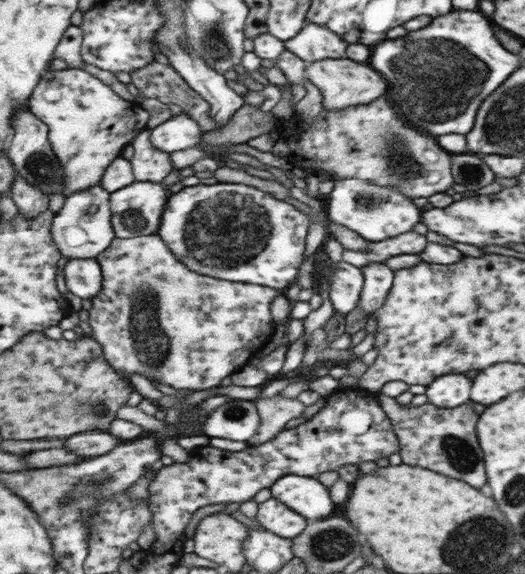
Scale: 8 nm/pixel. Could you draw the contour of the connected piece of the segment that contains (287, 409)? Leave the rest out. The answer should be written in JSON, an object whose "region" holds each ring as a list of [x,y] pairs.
{"region":[[[280,395],[256,401],[262,415],[262,426],[258,430],[257,436],[251,438],[249,445],[266,443],[282,430],[286,422],[298,418],[306,407],[297,399],[285,398]]]}

